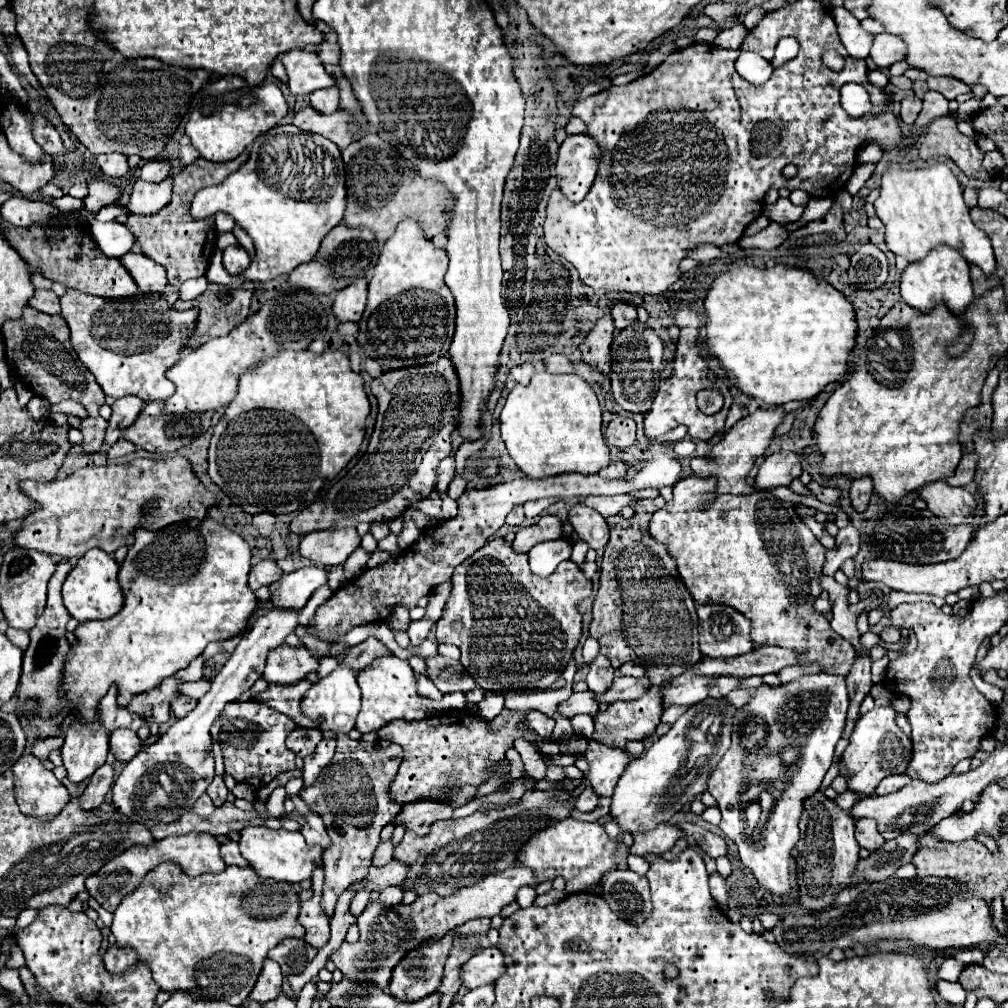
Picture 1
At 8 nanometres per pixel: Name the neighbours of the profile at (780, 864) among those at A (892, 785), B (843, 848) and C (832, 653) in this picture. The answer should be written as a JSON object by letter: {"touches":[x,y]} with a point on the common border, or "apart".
{"A":"apart","B":{"touches":[801,815]},"C":{"touches":[832,673]}}

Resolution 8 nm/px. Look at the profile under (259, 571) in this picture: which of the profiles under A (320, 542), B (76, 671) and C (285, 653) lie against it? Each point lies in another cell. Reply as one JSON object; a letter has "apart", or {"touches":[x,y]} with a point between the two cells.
{"A":"apart","B":{"touches":[248,578]},"C":"apart"}

